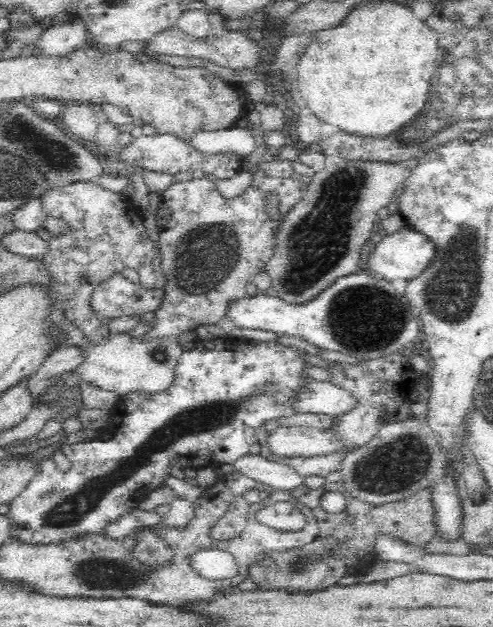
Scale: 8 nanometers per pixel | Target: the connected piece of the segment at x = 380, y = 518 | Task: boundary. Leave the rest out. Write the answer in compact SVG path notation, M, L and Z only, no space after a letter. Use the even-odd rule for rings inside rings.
M342 480L335 484L326 482L318 490L310 490L308 486L300 486L290 494L313 510L318 521L318 534L313 542L302 548L288 550L284 554L272 554L264 565L256 565L250 569L250 577L258 589L286 590L290 592L312 592L328 588L336 584L343 576L358 572L359 559L369 555L373 548L376 532L389 532L399 536L411 544L426 547L438 530L436 524L436 509L433 501L436 493L436 483L404 496L396 502L387 502L378 506L370 506L358 499L350 498ZM326 492L342 493L346 506L342 512L328 512L321 505L321 498Z

